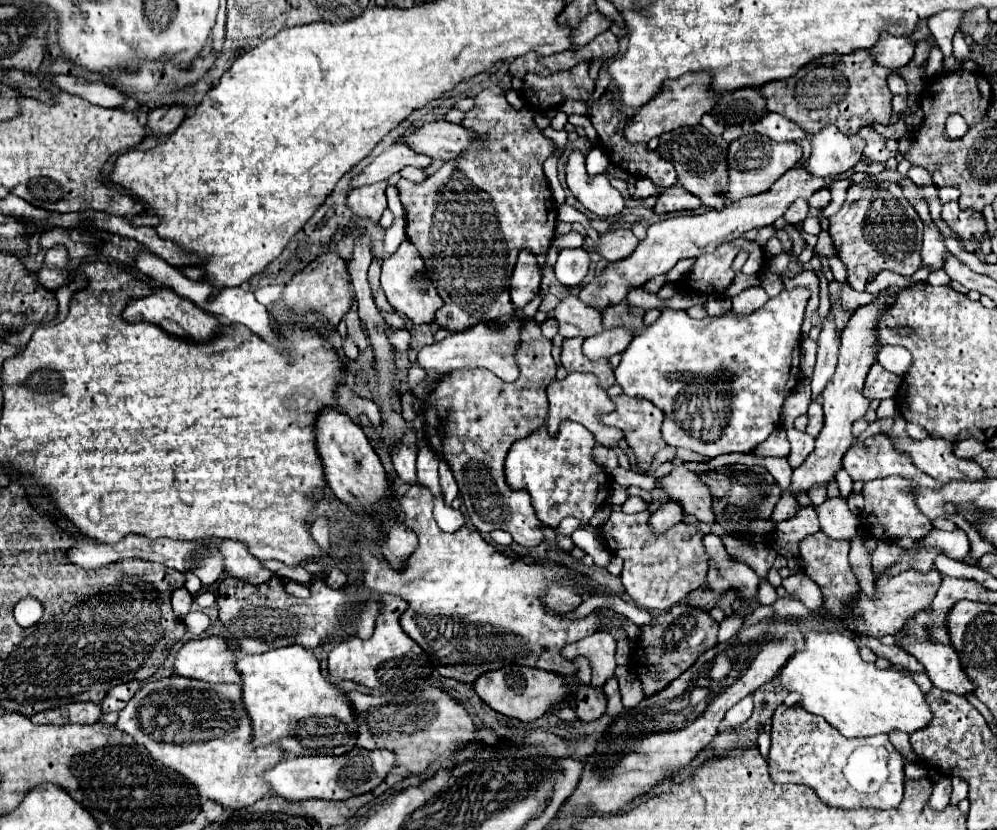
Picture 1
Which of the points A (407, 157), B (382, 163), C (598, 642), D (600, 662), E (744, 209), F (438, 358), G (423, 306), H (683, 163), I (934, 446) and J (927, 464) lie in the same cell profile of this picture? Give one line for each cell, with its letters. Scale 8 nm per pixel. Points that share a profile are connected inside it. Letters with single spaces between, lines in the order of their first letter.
A B
C D
E
F
G
H
I J

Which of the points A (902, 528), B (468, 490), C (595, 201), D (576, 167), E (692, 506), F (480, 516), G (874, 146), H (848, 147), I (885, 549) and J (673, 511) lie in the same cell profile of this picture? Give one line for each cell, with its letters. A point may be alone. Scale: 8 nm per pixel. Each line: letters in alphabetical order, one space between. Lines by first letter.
A
B F
C D
E
G
H
I
J

